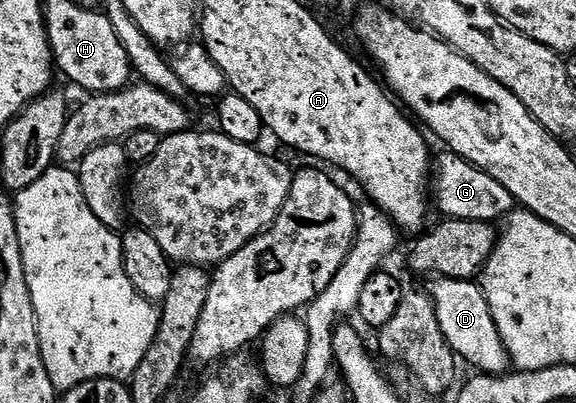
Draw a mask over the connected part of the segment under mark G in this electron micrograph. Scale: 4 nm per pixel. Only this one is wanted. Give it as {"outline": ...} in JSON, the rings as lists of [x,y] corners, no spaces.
{"outline":[[[443,153],[443,156],[438,156],[437,162],[433,167],[433,203],[440,207],[441,210],[444,211],[444,216],[447,219],[464,219],[465,221],[481,221],[482,223],[494,224],[496,222],[495,219],[502,220],[504,217],[511,214],[512,211],[516,210],[517,204],[515,199],[509,193],[509,189],[505,189],[505,185],[501,185],[501,181],[493,181],[493,177],[489,177],[489,173],[485,173],[481,169],[477,169],[474,167],[472,163],[469,161],[465,161],[459,155],[453,155],[450,153]]]}

